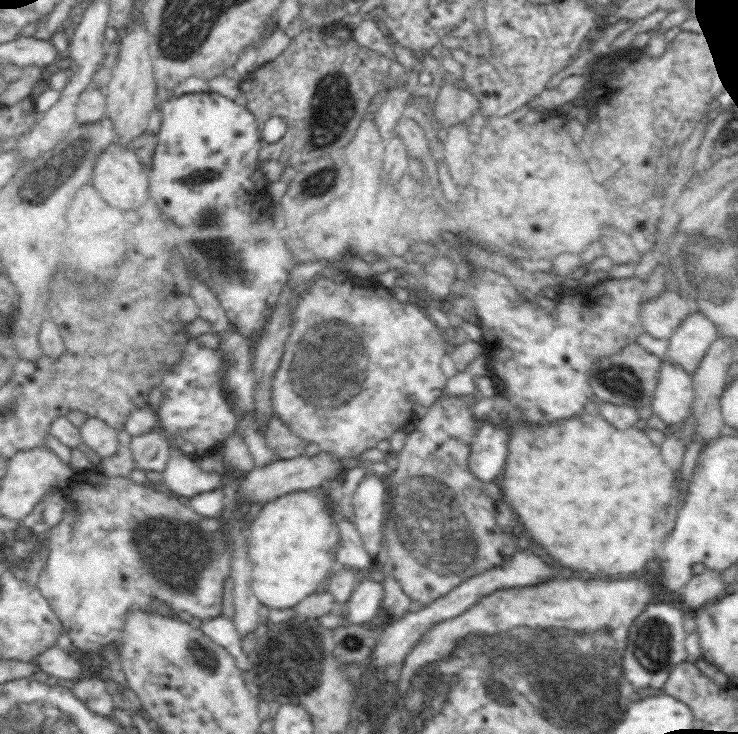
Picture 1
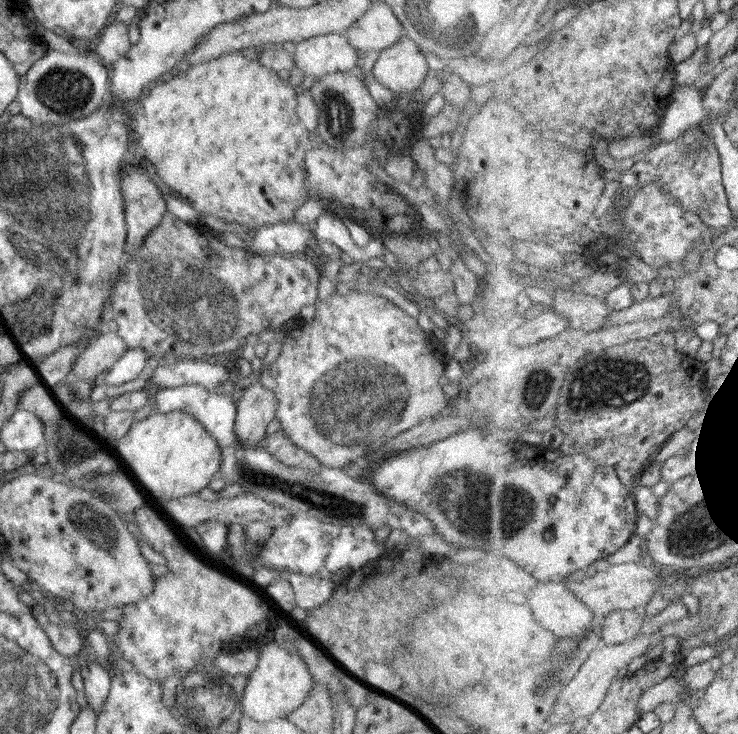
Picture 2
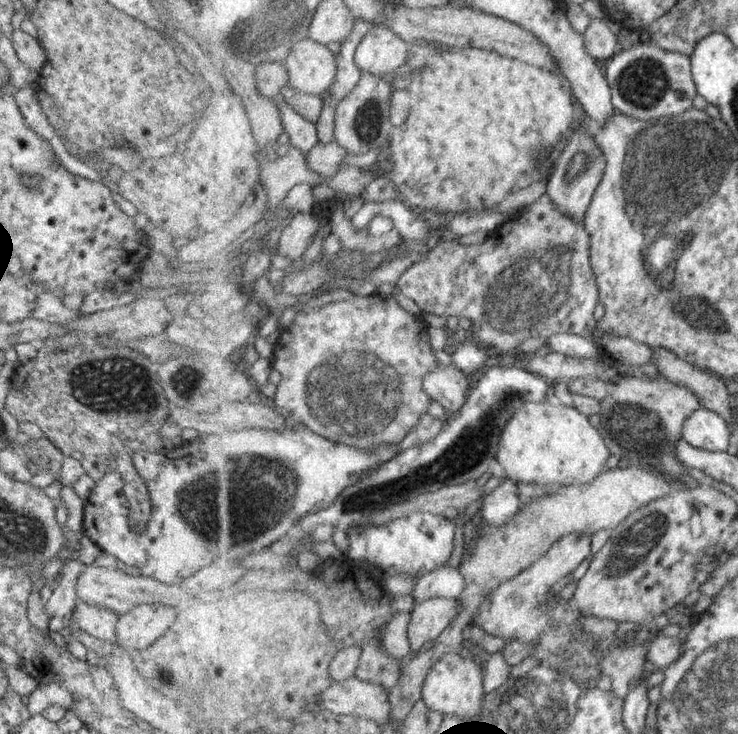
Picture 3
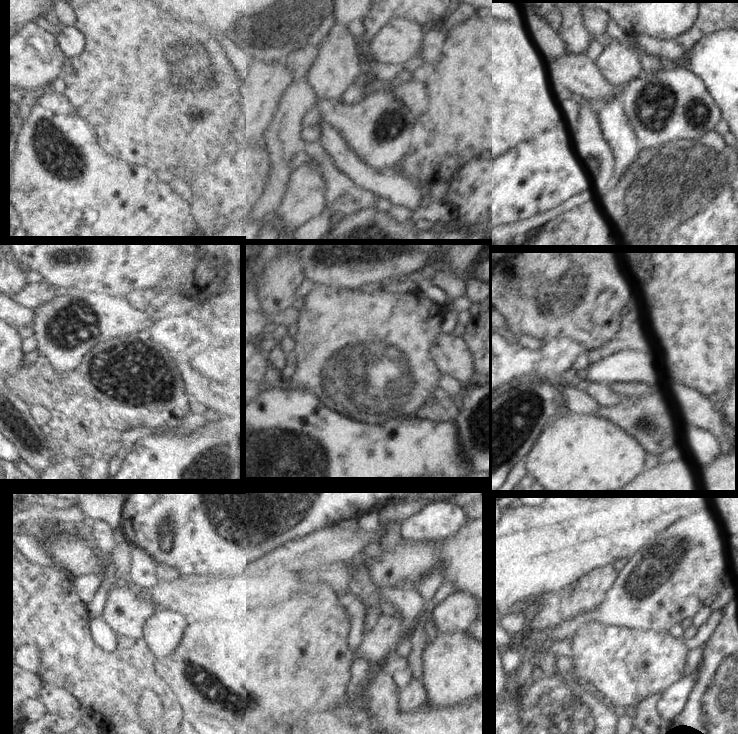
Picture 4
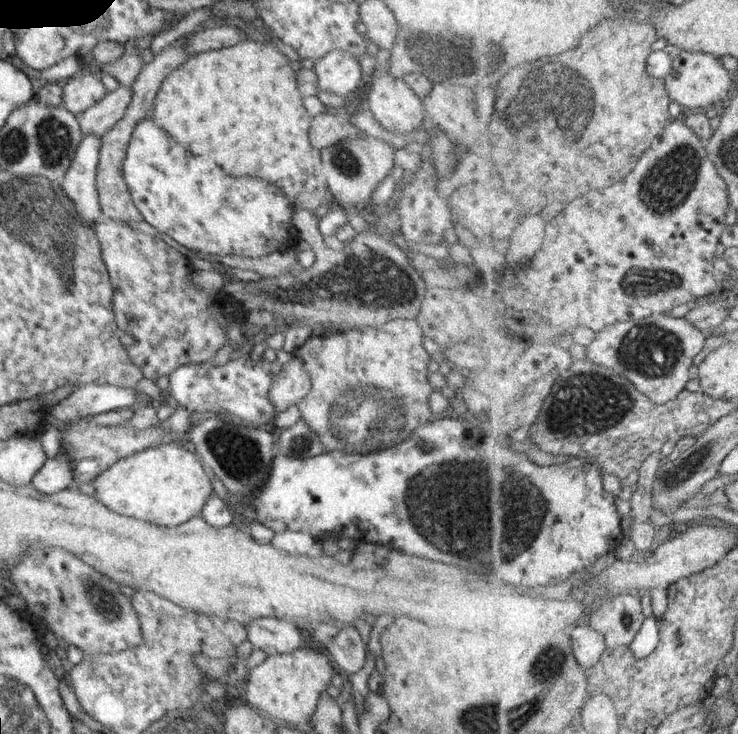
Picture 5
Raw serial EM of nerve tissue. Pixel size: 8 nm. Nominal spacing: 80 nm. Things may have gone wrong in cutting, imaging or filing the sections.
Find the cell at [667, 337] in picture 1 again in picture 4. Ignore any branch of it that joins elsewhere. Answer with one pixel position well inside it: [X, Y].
[337, 68]

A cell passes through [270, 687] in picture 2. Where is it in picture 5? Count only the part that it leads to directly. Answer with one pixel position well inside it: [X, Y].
[285, 687]

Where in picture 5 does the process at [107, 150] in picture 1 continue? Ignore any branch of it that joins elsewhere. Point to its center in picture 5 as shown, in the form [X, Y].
[588, 646]

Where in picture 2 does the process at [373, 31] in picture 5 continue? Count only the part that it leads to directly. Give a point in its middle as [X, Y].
[376, 29]

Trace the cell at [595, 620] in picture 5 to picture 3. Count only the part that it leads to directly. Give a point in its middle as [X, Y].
[101, 623]

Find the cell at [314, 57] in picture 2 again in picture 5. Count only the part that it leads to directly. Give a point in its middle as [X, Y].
[336, 73]

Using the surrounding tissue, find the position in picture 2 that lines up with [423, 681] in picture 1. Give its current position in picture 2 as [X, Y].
[35, 323]

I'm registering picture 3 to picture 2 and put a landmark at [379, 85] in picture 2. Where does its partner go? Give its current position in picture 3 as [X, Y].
[335, 83]

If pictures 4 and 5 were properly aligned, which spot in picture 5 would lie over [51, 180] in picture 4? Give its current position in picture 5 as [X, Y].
[684, 201]

